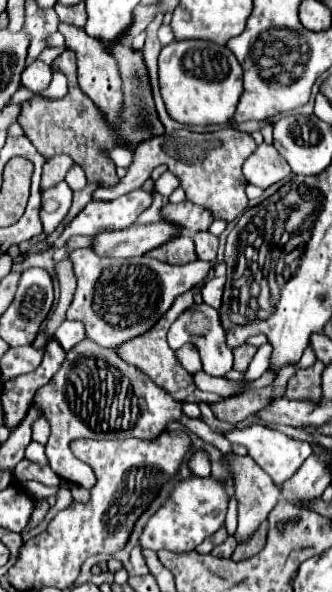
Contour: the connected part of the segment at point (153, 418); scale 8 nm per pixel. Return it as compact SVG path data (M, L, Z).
M87 337L67 353L55 377L35 393L33 405L43 411L51 425L51 435L45 445L45 455L51 469L61 479L85 489L95 485L95 475L89 465L75 459L75 455L69 451L69 443L77 437L153 439L165 431L169 421L181 421L185 427L191 427L193 433L197 433L197 437L201 437L205 443L218 447L222 454L232 452L231 443L215 433L207 423L201 419L187 419L181 411L181 401L167 395L167 391L163 391L163 387L159 387L147 373L123 361L113 349L105 349Z

